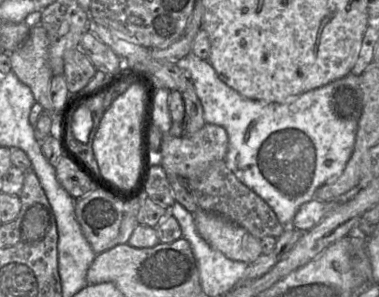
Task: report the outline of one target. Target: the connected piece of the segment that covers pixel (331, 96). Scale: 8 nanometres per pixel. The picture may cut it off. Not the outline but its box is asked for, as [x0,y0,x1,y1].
[177,52,363,227]

